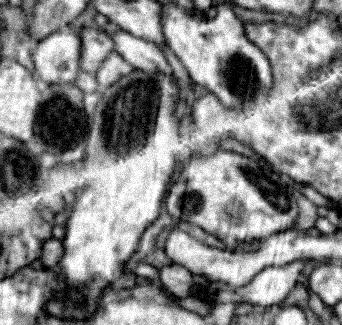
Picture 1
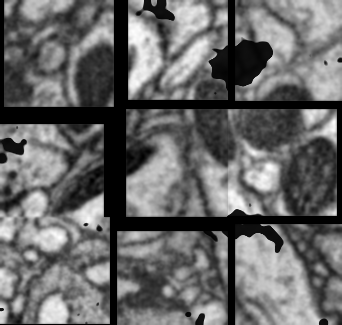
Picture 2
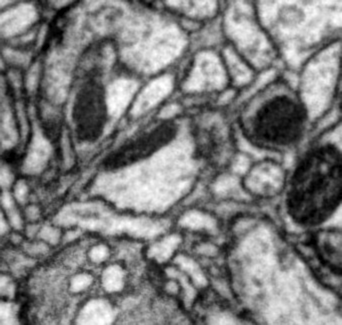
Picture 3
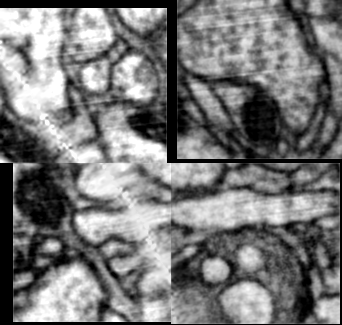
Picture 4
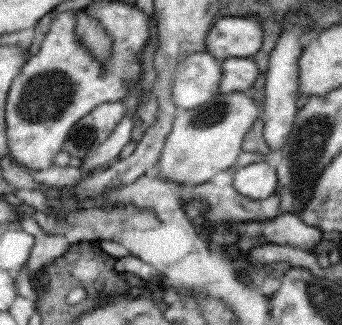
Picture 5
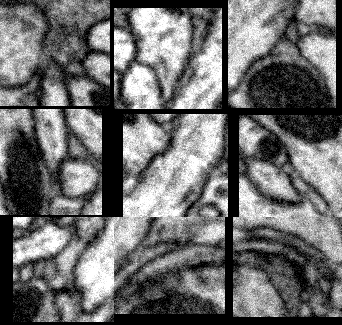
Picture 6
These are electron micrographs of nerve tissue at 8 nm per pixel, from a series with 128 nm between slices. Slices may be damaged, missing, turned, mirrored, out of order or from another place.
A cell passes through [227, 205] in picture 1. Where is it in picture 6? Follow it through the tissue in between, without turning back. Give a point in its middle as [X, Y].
[130, 136]

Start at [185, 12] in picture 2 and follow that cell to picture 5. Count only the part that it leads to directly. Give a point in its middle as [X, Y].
[60, 85]

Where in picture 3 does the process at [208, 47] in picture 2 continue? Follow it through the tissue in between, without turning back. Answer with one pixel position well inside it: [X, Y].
[154, 91]

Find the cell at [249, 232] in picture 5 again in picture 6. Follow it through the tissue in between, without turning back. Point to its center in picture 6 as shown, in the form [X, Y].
[44, 244]

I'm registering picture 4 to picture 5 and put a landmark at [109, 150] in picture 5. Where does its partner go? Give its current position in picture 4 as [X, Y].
[235, 140]

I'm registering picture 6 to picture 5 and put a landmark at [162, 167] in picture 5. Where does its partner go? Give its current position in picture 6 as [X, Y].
[188, 172]

